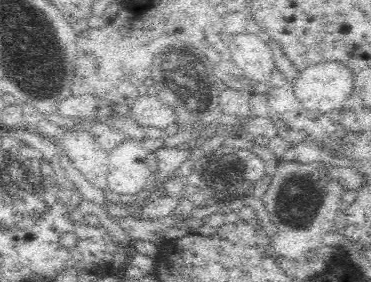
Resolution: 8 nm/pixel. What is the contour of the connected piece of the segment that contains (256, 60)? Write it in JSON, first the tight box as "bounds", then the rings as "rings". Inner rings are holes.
{"bounds":[232,33,274,83],"rings":[[[242,33],[232,37],[232,59],[244,71],[246,77],[256,79],[260,83],[270,81],[274,61],[270,47],[260,41],[260,37]]]}

